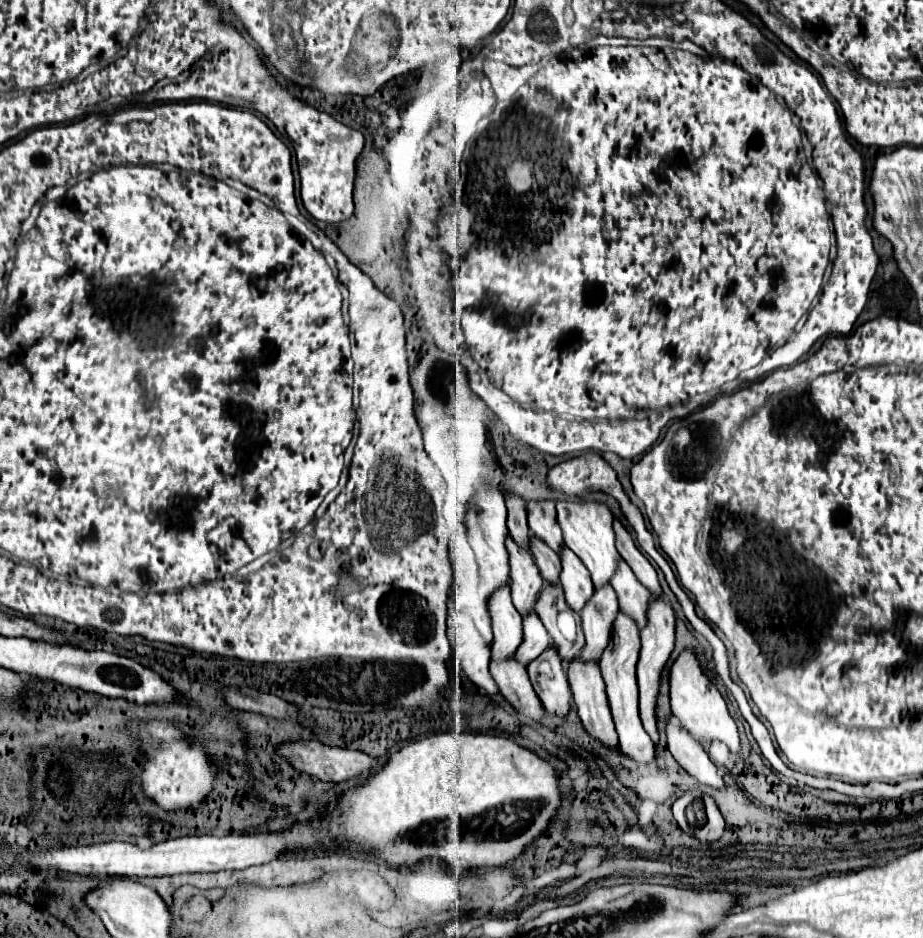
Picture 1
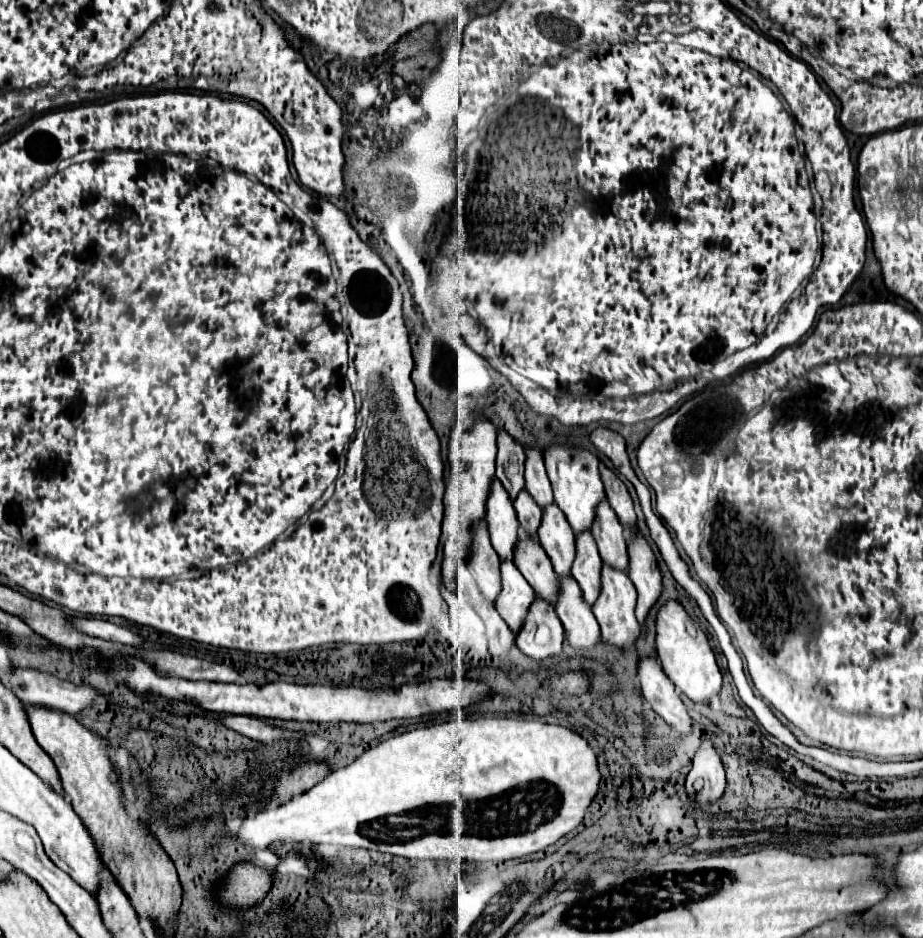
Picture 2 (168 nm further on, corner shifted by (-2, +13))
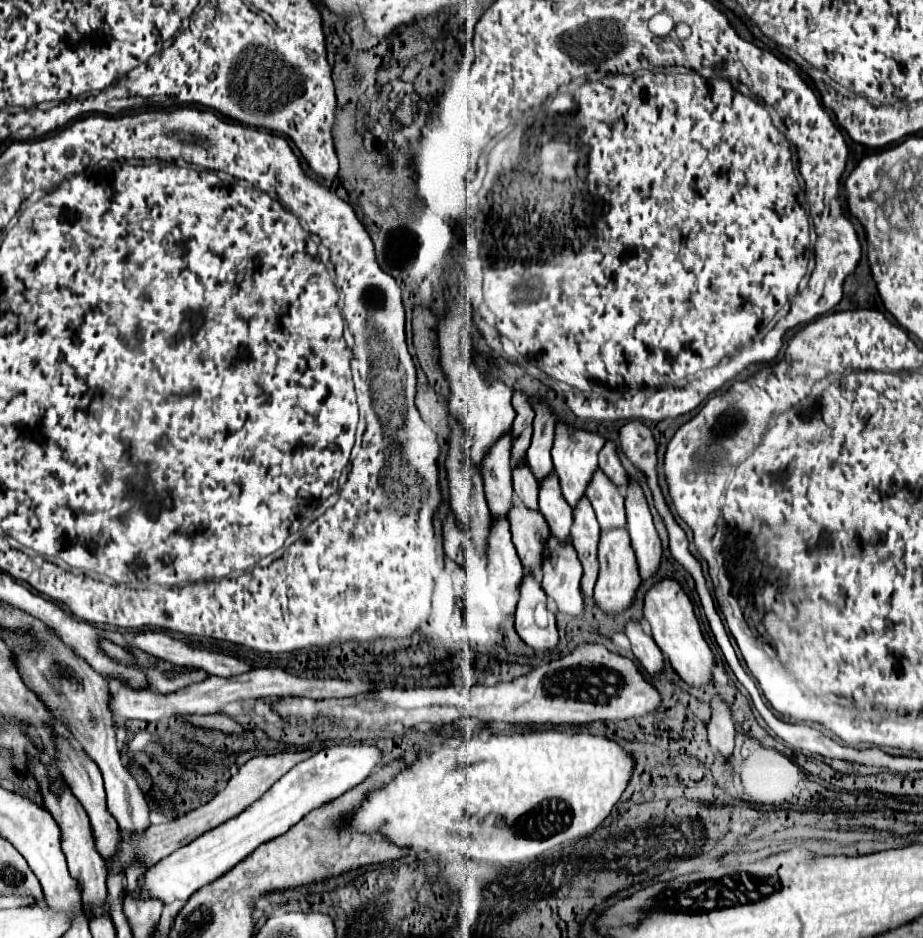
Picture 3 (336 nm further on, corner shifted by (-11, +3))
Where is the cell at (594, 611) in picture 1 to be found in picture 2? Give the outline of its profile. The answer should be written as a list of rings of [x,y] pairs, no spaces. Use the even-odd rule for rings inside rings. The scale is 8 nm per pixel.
[[[591,533],[579,535],[577,557],[573,563],[573,577],[579,583],[587,605],[597,601],[597,595],[601,595],[601,567],[603,567],[603,561],[599,557],[593,535]]]

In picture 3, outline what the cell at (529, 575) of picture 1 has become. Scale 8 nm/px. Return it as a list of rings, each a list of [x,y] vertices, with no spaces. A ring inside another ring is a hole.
[[[510,431],[506,433],[506,437],[500,437],[500,441],[494,443],[494,449],[490,449],[490,453],[486,453],[480,469],[484,477],[484,491],[490,513],[508,515],[514,493],[510,485],[510,477],[512,477]]]

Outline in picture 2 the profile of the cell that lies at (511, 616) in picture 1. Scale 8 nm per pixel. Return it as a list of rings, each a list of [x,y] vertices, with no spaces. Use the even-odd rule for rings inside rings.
[[[481,523],[475,531],[475,545],[473,555],[469,559],[469,571],[475,577],[485,599],[495,605],[497,597],[501,595],[501,559],[489,543],[485,523]]]

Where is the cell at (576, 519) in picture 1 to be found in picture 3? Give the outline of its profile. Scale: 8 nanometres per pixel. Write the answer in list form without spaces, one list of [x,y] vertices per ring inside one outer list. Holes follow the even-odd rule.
[[[564,421],[556,423],[552,461],[554,461],[554,467],[556,467],[558,475],[560,475],[560,487],[562,487],[564,499],[568,501],[570,507],[574,507],[578,503],[578,499],[586,493],[586,485],[588,485],[592,473],[598,467],[598,451],[604,447],[604,441],[606,439],[602,435],[598,435],[598,433],[570,427]]]

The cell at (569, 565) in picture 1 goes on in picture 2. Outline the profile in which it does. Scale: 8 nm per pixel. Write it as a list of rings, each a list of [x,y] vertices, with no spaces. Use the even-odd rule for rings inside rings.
[[[549,505],[543,509],[541,529],[537,531],[539,543],[549,555],[553,569],[561,577],[571,577],[571,567],[575,559],[575,535],[569,529],[565,515],[557,509],[557,505]]]

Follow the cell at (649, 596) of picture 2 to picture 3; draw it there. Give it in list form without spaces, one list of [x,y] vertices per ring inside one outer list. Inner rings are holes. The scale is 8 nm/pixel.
[[[628,479],[626,485],[626,521],[628,521],[626,527],[632,539],[632,547],[638,557],[640,575],[648,579],[652,573],[656,573],[660,565],[662,547],[660,547],[660,537],[654,529],[646,495],[634,479]]]

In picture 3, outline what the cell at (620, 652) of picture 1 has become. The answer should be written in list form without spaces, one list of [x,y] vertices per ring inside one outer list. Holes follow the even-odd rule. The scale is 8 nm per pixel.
[[[610,529],[610,531],[600,533],[598,563],[600,563],[598,581],[594,585],[594,599],[596,599],[598,607],[604,613],[610,613],[610,615],[626,611],[632,605],[634,593],[636,593],[638,585],[640,585],[636,555],[634,555],[634,549],[630,545],[630,537],[628,537],[626,529]]]

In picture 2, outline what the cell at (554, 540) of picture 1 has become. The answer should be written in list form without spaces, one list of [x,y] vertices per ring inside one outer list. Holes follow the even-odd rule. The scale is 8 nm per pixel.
[[[525,449],[525,489],[533,495],[535,503],[545,509],[553,503],[553,489],[543,465],[543,453],[537,449]]]

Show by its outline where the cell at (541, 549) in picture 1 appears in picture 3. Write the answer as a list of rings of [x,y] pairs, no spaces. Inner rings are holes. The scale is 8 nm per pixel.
[[[526,461],[514,467],[512,481],[514,481],[516,499],[530,509],[538,509],[538,481],[534,473],[530,473],[530,465],[526,465]]]

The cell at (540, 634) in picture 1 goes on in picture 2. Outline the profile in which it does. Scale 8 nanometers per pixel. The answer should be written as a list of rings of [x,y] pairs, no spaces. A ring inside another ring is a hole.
[[[501,561],[501,577],[503,577],[503,591],[501,597],[497,599],[495,609],[511,627],[511,631],[517,633],[521,631],[521,623],[525,623],[525,615],[529,613],[529,607],[533,605],[533,599],[537,599],[537,595],[513,563]]]

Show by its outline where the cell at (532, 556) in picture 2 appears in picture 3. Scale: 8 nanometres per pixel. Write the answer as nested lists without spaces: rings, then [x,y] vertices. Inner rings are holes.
[[[514,503],[508,521],[512,525],[512,543],[522,559],[526,573],[538,573],[542,565],[542,545],[550,533],[540,511]]]

